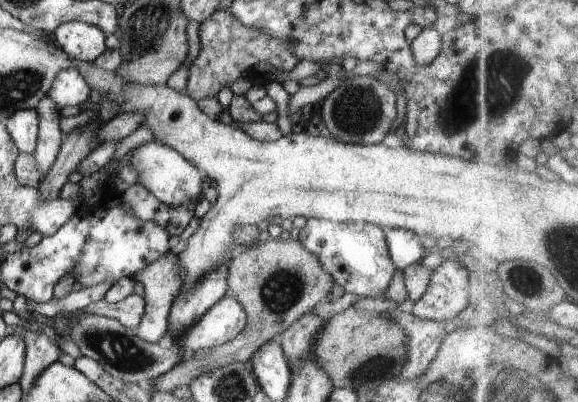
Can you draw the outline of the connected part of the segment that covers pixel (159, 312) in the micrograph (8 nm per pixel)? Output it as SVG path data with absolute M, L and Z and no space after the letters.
M174 253L163 254L154 262L131 274L130 278L144 286L145 313L135 330L136 334L146 342L164 344L169 329L169 312L173 300L181 291L182 282L185 280L179 256Z

